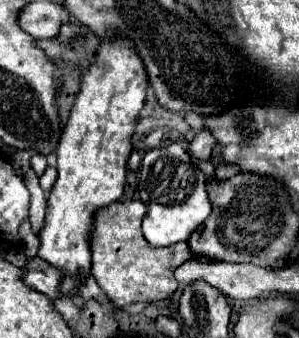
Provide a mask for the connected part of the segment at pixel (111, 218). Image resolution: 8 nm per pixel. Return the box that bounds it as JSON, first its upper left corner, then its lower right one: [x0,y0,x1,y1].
[91,199,191,307]

